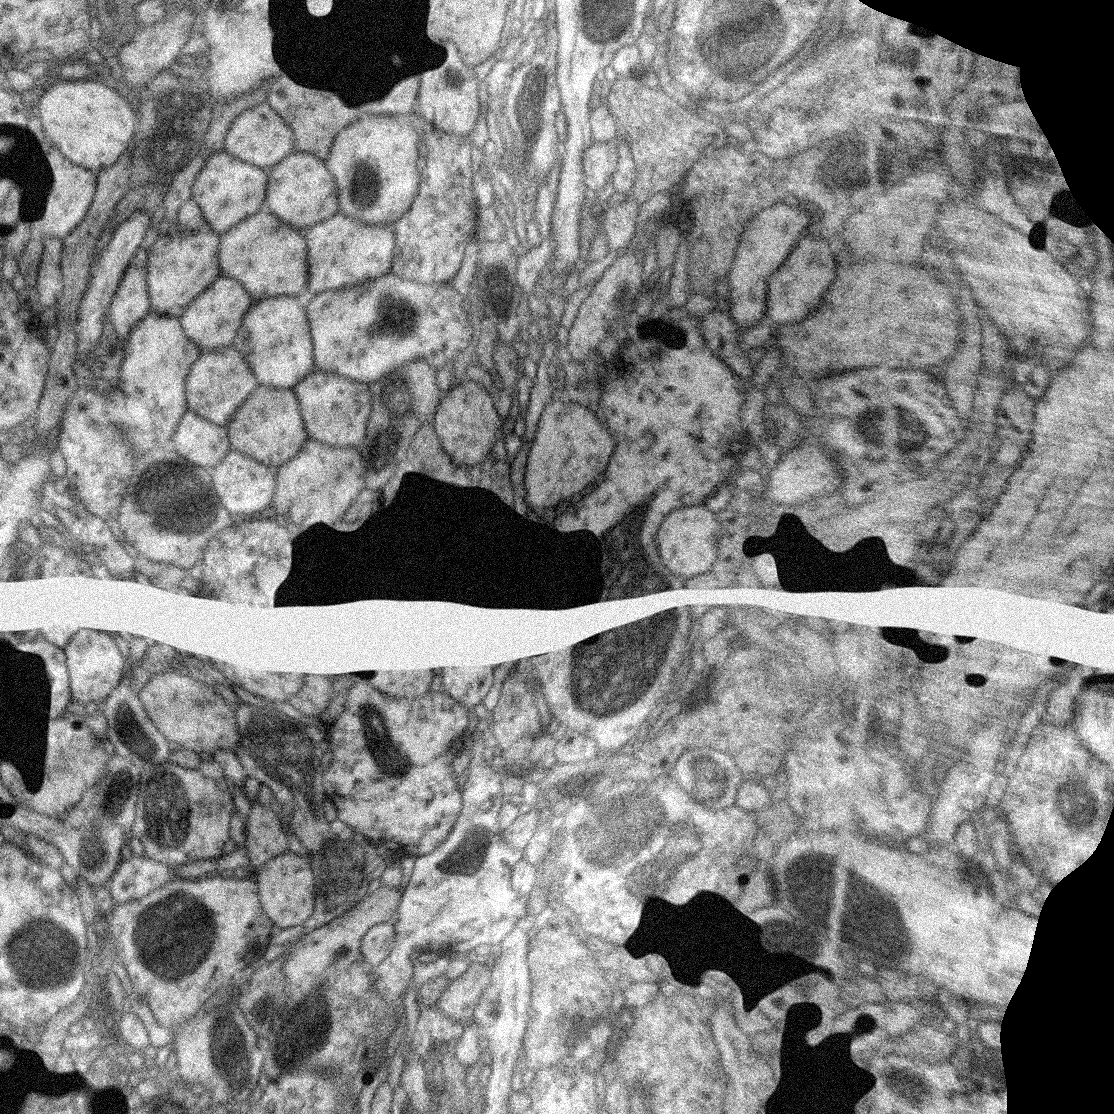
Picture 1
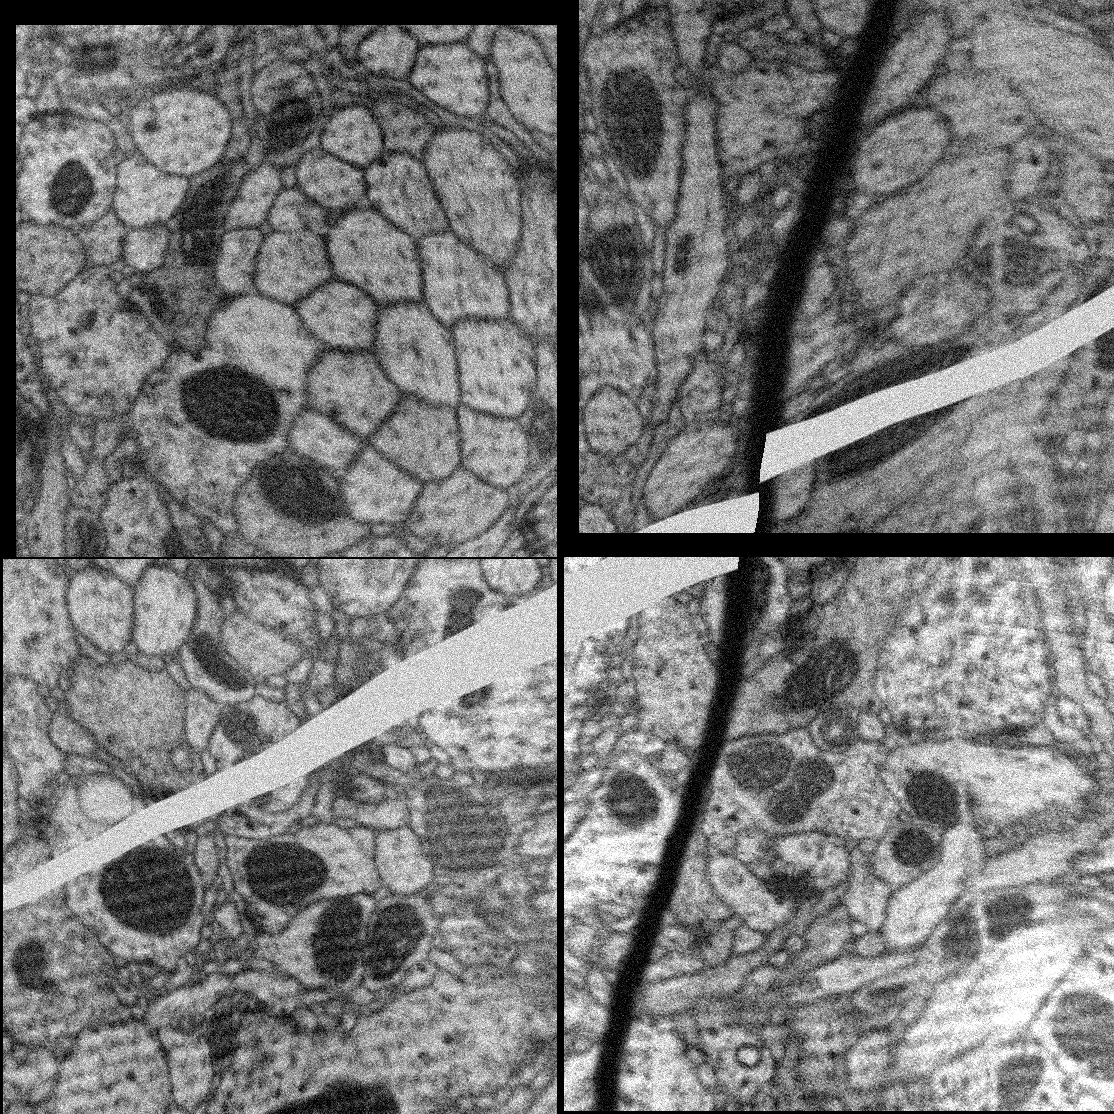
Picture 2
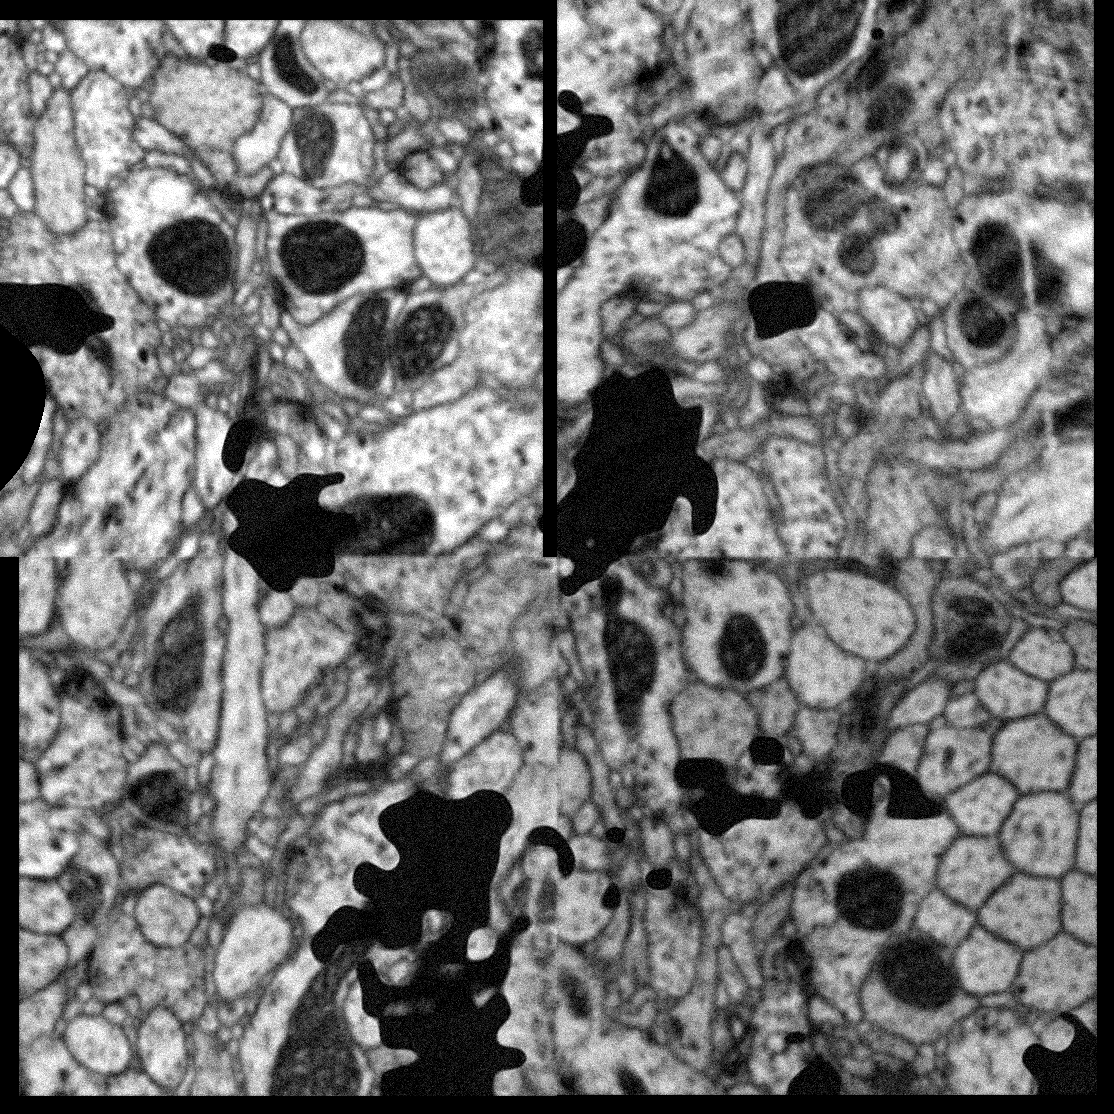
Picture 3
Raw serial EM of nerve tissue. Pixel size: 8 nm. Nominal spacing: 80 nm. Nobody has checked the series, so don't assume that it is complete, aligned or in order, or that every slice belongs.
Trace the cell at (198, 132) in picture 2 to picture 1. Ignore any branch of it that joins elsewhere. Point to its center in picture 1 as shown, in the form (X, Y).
(91, 124)

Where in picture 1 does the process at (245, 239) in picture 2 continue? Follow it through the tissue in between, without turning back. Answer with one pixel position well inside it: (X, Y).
(130, 303)

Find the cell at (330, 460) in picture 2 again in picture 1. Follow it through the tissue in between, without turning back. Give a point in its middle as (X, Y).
(206, 444)

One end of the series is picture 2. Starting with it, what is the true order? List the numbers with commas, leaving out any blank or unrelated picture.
2, 3, 1

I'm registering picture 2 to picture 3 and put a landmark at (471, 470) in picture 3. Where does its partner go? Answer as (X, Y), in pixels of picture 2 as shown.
(441, 1055)

